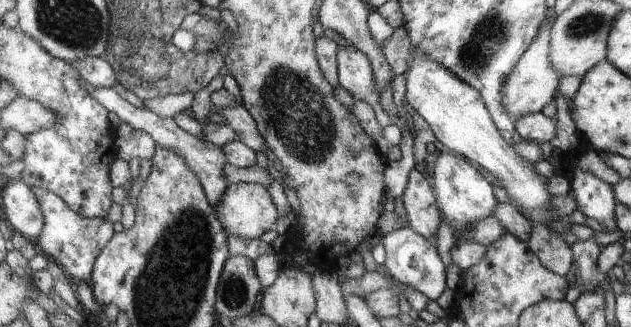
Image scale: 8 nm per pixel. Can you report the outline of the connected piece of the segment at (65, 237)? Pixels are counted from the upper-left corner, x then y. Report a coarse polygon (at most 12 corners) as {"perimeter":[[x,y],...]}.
{"perimeter":[[32,187],[44,215],[34,242],[72,283],[92,270],[115,236],[108,219],[76,214]]}

